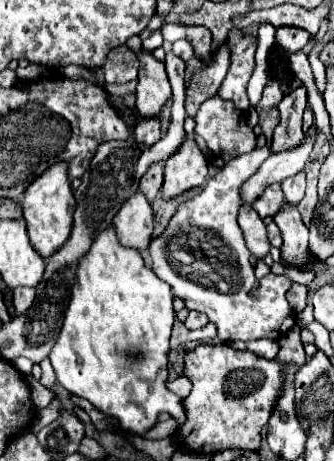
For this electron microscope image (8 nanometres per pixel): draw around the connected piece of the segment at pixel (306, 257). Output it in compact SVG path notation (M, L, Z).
M286 204L282 212L274 216L274 222L282 230L282 260L302 272L310 272L318 264L318 258L308 248L308 228L300 218L298 208Z

